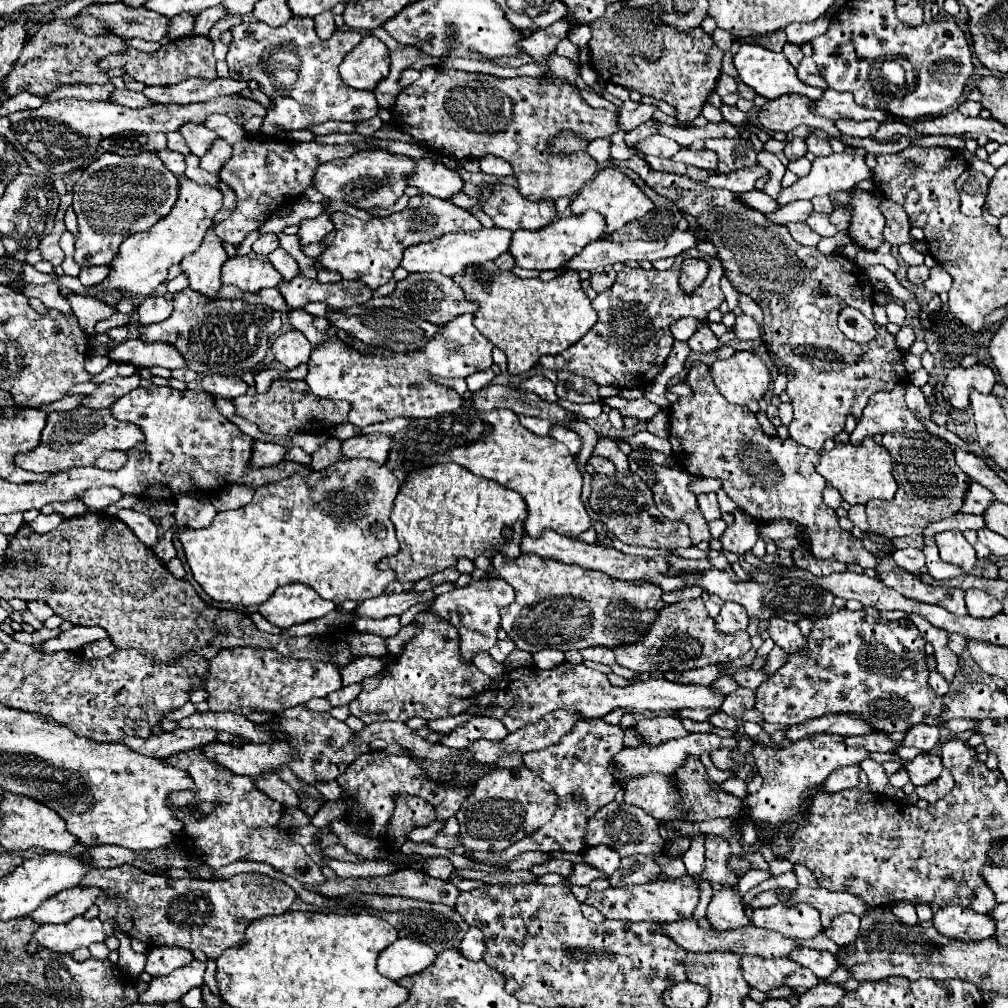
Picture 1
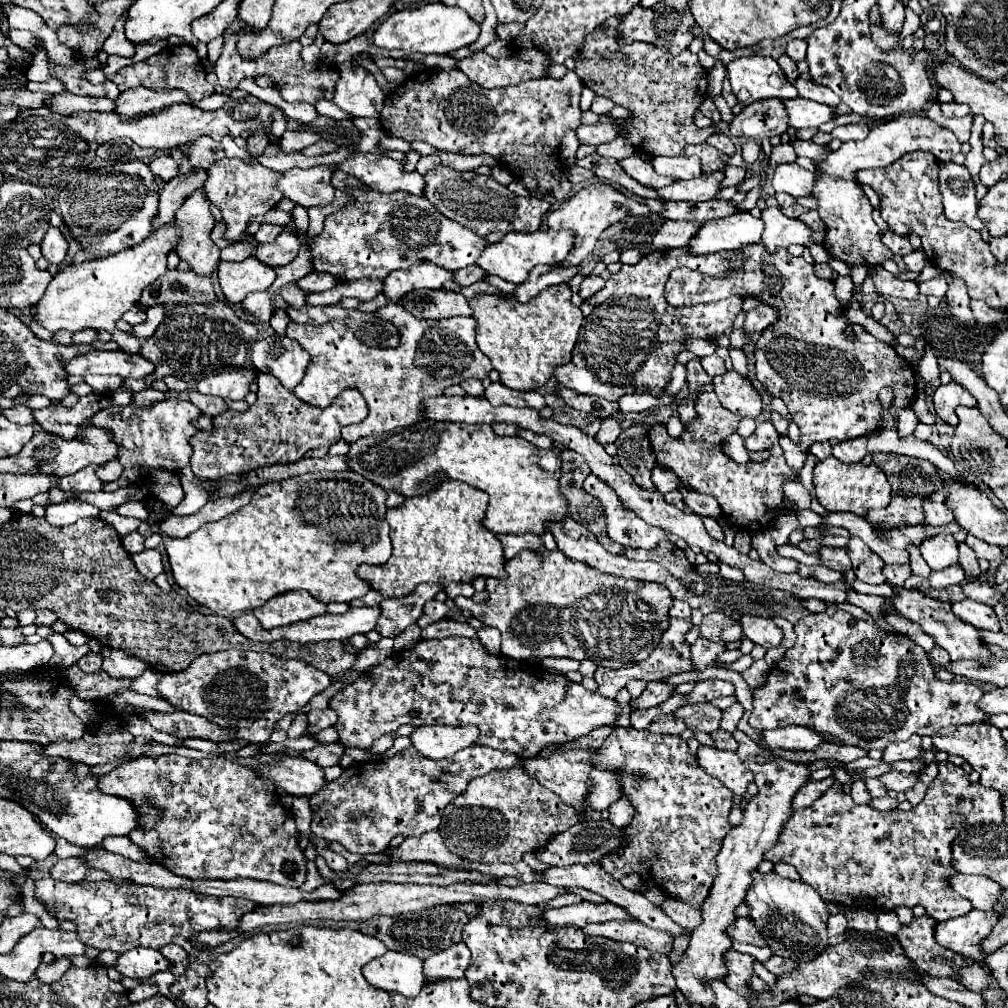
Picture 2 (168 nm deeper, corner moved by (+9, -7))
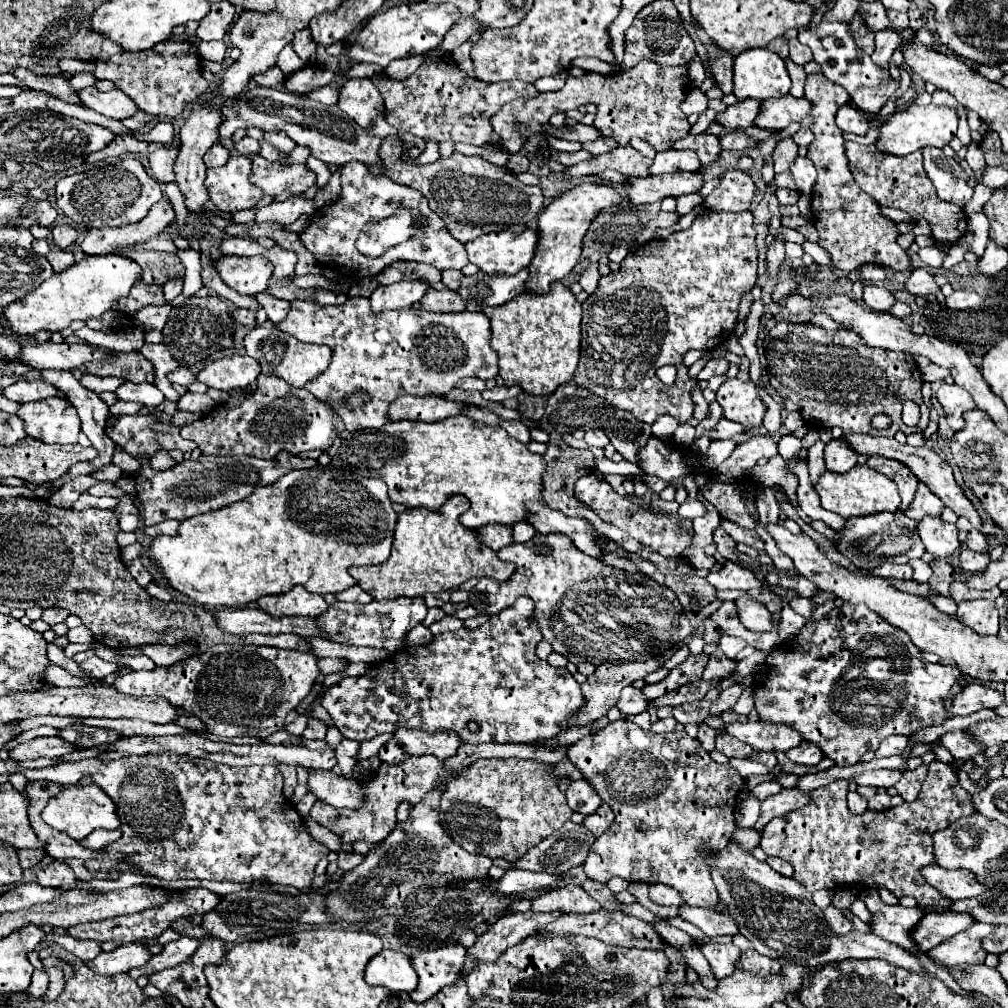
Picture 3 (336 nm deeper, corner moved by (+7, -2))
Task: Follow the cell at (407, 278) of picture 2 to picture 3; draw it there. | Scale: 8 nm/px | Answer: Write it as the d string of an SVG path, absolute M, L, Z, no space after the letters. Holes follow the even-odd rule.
M403 280L391 286L379 286L371 294L371 310L373 314L381 314L387 310L403 310L419 302L419 298L425 294L429 284L419 280Z

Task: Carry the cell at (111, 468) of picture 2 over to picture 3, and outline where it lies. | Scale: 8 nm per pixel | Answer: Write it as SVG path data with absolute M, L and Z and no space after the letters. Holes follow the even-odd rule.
M109 464L109 466L105 466L105 468L95 470L91 476L93 476L93 478L97 478L97 480L115 482L115 480L121 476L121 468L119 468L119 466L115 466L115 464Z

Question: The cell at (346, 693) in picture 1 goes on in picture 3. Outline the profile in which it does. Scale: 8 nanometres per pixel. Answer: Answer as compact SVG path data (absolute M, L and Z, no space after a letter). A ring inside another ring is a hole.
M309 718L307 728L305 728L305 732L303 732L303 738L323 740L325 734L327 734L327 726L325 726L321 720L317 720L317 718Z

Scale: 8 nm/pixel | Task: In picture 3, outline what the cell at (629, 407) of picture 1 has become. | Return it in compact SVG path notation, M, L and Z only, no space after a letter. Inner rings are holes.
M593 428L593 430L587 430L583 440L587 442L587 446L597 446L597 448L605 448L605 446L609 444L609 438L607 438L605 430L601 430L601 428Z

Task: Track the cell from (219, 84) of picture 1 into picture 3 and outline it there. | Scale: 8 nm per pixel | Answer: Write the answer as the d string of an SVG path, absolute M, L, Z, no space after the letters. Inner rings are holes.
M89 86L83 90L77 90L77 94L87 108L91 108L107 118L121 120L121 118L129 118L137 112L135 102L131 102L131 98L127 98L127 94L123 94L119 88L111 90L111 92L99 92L95 86Z

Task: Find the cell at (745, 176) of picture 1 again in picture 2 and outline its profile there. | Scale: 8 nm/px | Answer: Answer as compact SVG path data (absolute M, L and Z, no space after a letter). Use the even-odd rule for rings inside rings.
M715 171L711 175L701 175L691 181L675 181L669 187L657 189L657 193L665 201L709 201L721 191L721 181L725 179L723 171Z

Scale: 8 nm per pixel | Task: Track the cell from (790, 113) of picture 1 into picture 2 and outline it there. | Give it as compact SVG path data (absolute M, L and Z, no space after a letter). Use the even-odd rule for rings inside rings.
M763 99L747 105L733 121L729 123L731 135L763 139L773 135L783 135L787 131L787 113L781 99Z

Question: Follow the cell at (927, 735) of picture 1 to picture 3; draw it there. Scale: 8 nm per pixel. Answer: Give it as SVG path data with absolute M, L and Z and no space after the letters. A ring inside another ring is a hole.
M887 736L879 748L875 750L877 758L885 758L885 756L895 756L895 754L903 754L903 750L907 748L907 736Z

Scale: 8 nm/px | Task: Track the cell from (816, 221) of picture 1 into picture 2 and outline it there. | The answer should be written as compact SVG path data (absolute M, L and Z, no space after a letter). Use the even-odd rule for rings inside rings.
M767 207L763 209L763 221L765 221L765 231L763 231L763 243L769 251L775 251L777 247L789 247L793 243L811 247L813 243L813 229L805 225L801 219L791 219L781 213L777 207Z

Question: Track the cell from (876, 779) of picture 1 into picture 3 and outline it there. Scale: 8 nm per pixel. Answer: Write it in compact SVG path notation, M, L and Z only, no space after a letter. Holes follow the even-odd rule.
M849 792L847 800L849 800L849 810L851 810L853 814L863 814L863 812L867 810L867 802L865 802L865 798L859 796L857 792Z

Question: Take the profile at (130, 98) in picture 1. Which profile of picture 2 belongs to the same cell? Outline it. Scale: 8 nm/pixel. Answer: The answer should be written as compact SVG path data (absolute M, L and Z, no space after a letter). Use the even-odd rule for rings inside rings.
M69 91L55 95L47 107L59 113L75 113L75 111L113 111L113 103L107 97L79 97Z

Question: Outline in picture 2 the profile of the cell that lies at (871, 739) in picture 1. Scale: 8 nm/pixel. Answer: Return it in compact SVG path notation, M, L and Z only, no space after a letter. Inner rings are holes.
M821 743L819 747L815 747L813 751L795 751L795 761L801 763L811 763L811 761L819 761L819 759L837 759L837 761L855 761L867 755L867 751L861 751L859 747L845 747L841 743Z

